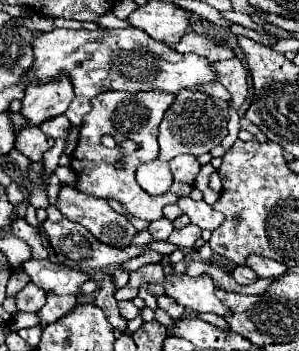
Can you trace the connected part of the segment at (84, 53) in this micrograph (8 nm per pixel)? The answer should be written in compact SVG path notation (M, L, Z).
M126 27L126 29L54 29L40 33L32 41L34 63L20 77L20 83L26 87L54 81L60 73L66 73L74 87L74 99L64 113L74 127L82 125L84 115L92 109L92 97L102 91L166 91L178 93L182 89L198 89L208 83L216 83L218 75L214 73L206 57L196 57L194 53L176 53L162 41L148 37L148 33Z

